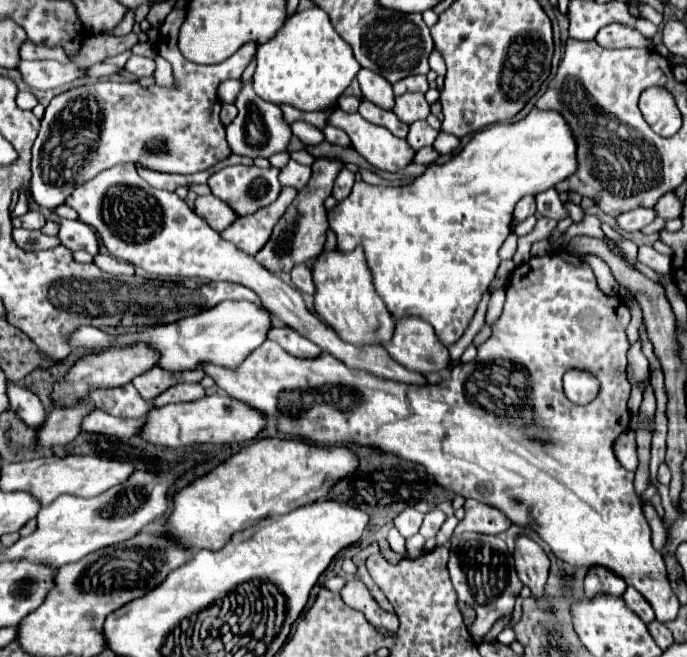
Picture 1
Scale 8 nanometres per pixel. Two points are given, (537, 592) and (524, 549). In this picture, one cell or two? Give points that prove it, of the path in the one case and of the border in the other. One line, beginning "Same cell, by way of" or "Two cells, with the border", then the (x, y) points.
Same cell, by way of (541, 568)

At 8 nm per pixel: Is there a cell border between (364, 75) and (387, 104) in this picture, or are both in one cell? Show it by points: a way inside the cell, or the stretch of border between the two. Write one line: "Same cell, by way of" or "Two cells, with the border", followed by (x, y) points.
Same cell, by way of (372, 90)

